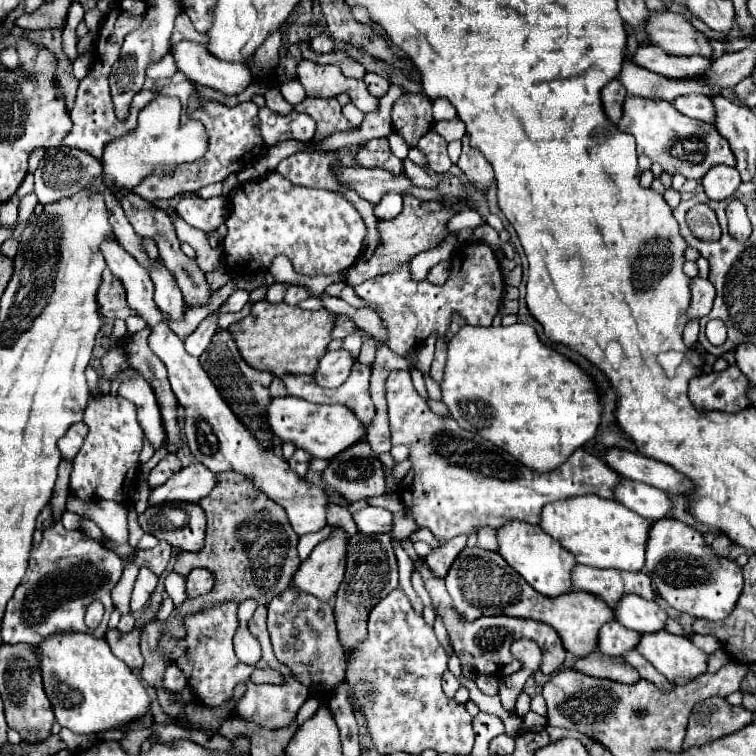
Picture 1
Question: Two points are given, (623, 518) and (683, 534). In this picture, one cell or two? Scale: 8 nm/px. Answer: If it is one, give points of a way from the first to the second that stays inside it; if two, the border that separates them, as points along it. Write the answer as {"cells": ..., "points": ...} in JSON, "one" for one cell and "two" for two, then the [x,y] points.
{"cells":"two","points":[[644,570],[646,563],[646,548],[648,545],[649,533],[651,532],[652,522]]}

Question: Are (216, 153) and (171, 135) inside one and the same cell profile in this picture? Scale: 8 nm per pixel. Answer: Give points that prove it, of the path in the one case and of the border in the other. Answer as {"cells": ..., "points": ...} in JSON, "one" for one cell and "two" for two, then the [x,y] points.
{"cells":"two","points":[[165,174],[172,172],[177,165],[189,164],[193,161],[201,160],[205,156],[208,147],[207,130],[203,123],[194,120],[192,117]]}

